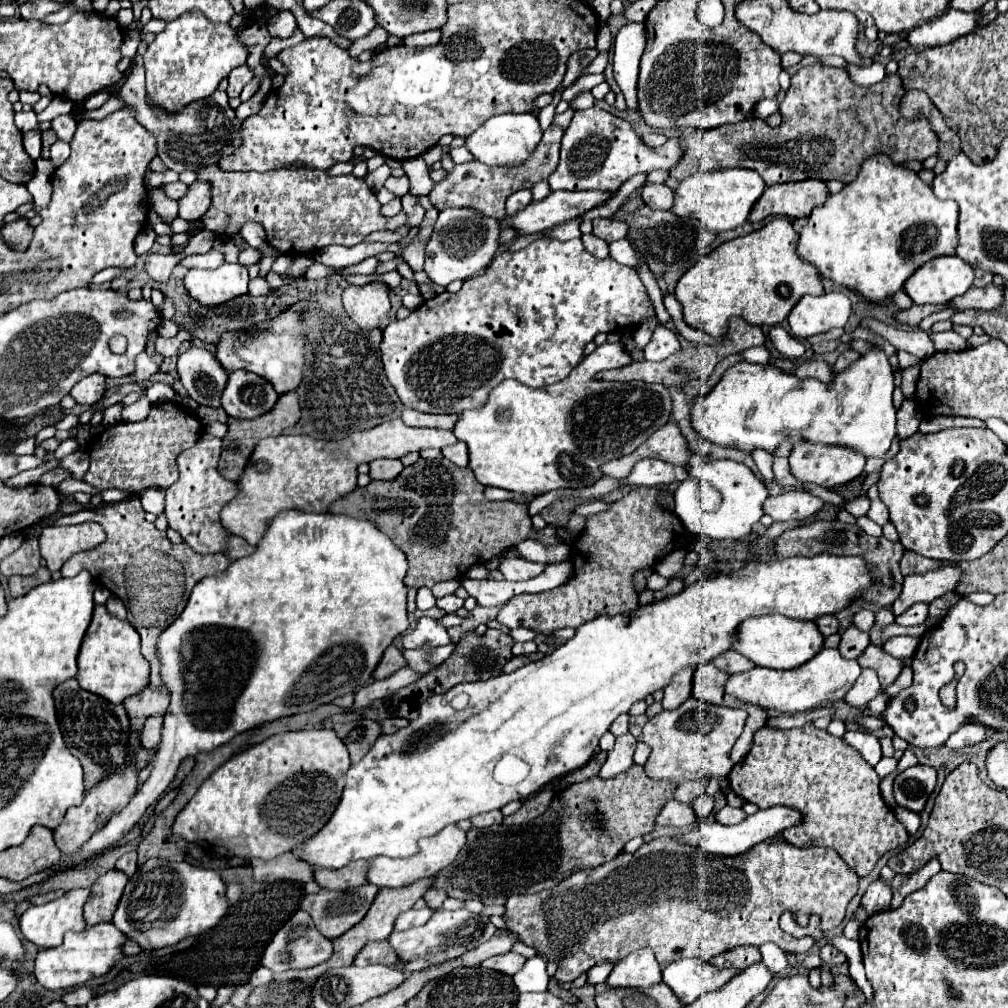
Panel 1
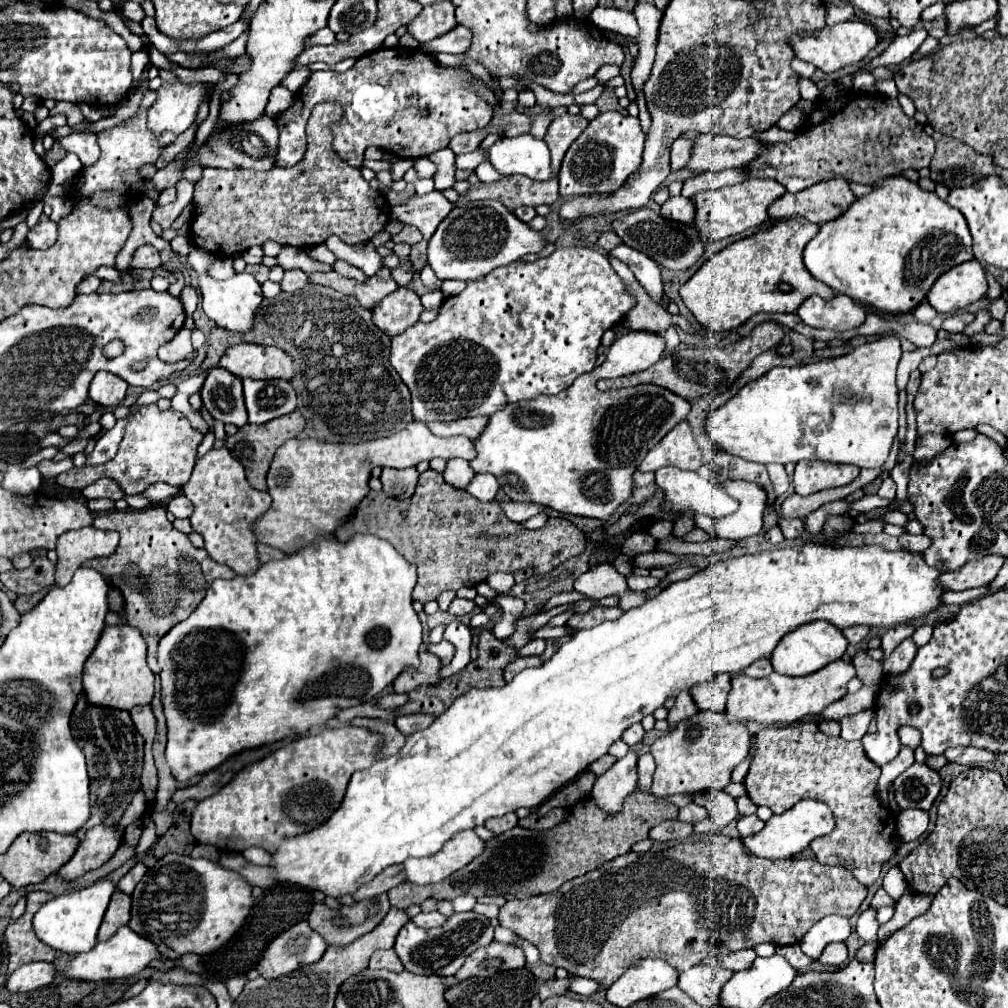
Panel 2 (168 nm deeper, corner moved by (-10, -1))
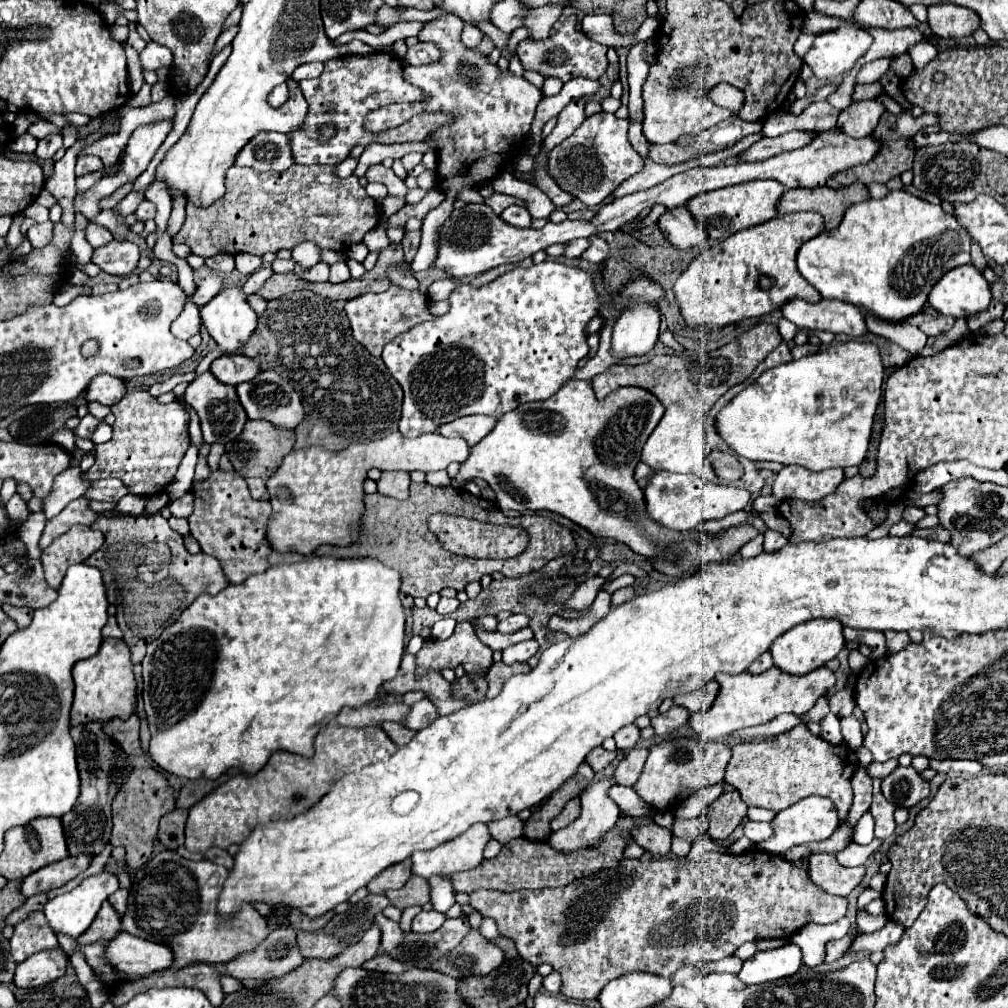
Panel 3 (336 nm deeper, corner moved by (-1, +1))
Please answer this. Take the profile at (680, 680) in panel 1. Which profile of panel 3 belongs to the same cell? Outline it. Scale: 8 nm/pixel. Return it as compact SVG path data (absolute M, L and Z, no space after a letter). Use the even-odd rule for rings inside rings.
M673 705L667 713L657 715L655 719L651 719L651 725L655 729L655 735L665 735L665 733L671 733L671 731L679 729L681 725L685 725L689 721L689 715L691 713L685 707Z

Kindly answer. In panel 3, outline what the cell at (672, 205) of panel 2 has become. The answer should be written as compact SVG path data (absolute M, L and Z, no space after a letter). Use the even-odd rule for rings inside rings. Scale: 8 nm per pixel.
M685 205L667 209L659 217L659 229L665 235L665 239L679 247L679 249L689 249L695 245L701 245L707 239L707 233L697 225L695 217L687 211Z

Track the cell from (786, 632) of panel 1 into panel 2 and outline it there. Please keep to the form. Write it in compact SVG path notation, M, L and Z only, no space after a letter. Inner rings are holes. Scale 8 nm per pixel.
M812 621L812 625L802 625L800 629L796 629L796 633L788 633L788 637L784 637L780 645L776 645L770 661L774 671L782 675L800 677L800 675L816 673L828 663L842 659L842 655L846 653L846 647L848 647L848 641L844 639L840 629L836 629L828 621Z

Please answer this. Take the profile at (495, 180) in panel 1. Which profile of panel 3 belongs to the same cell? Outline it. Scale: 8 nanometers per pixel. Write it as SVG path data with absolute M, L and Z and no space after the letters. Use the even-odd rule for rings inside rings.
M577 99L577 101L571 101L561 113L559 113L559 121L555 125L555 129L543 139L542 150L545 155L555 147L559 145L563 139L567 139L585 119L585 113L583 113L583 107L585 107L585 101L583 99Z

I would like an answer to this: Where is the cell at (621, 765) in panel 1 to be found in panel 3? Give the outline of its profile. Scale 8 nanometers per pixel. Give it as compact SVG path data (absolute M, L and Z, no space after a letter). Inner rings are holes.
M603 777L601 781L595 781L591 787L587 787L583 793L581 793L581 815L579 819L575 819L575 823L571 823L569 827L565 829L559 829L559 831L552 832L549 835L549 845L557 851L575 851L575 849L581 849L581 847L591 847L595 843L599 843L601 835L605 831L609 831L615 821L619 819L621 811L617 807L617 803L613 799L609 799L609 789L613 787L615 783L611 783L611 777Z

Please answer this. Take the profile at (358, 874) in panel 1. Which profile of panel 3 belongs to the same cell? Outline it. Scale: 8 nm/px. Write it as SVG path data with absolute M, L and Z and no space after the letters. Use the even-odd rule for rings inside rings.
M405 859L403 863L395 863L395 867L387 867L387 871L381 871L371 883L367 883L369 893L385 893L389 889L399 889L405 885L405 881L411 877L411 859Z

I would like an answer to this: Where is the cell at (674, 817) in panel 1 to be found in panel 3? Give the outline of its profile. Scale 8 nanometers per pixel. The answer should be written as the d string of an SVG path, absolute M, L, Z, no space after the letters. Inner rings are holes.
M649 823L649 825L641 825L633 831L633 841L637 845L641 845L643 849L663 857L663 855L669 855L671 851L671 831L665 829L665 827L659 827L655 823Z

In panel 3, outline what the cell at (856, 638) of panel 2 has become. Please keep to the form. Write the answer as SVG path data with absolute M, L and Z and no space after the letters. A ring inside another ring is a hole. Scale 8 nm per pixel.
M843 629L845 641L859 641L867 643L873 649L873 659L879 659L885 655L885 635L881 631L855 631L855 629Z

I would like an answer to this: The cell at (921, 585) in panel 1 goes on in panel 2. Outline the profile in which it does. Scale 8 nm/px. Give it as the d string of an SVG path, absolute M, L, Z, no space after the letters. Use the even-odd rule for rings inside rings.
M988 555L982 559L968 561L964 567L944 573L944 577L940 577L940 583L944 585L944 589L950 589L950 591L982 587L998 575L1004 561L1006 561L1006 557L1002 557L1002 555Z

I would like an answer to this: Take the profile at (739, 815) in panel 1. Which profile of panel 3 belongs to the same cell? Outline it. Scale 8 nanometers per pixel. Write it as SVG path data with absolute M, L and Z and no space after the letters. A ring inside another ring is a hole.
M745 821L743 823L743 833L749 837L753 843L761 843L763 839L771 837L771 825L769 823L755 823L755 821Z

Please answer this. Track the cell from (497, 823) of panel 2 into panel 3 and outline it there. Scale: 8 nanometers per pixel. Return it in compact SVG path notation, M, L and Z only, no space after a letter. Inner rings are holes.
M509 815L499 821L491 821L491 823L487 823L487 827L489 827L491 837L497 839L499 843L507 843L507 841L523 835L523 821L515 815Z

